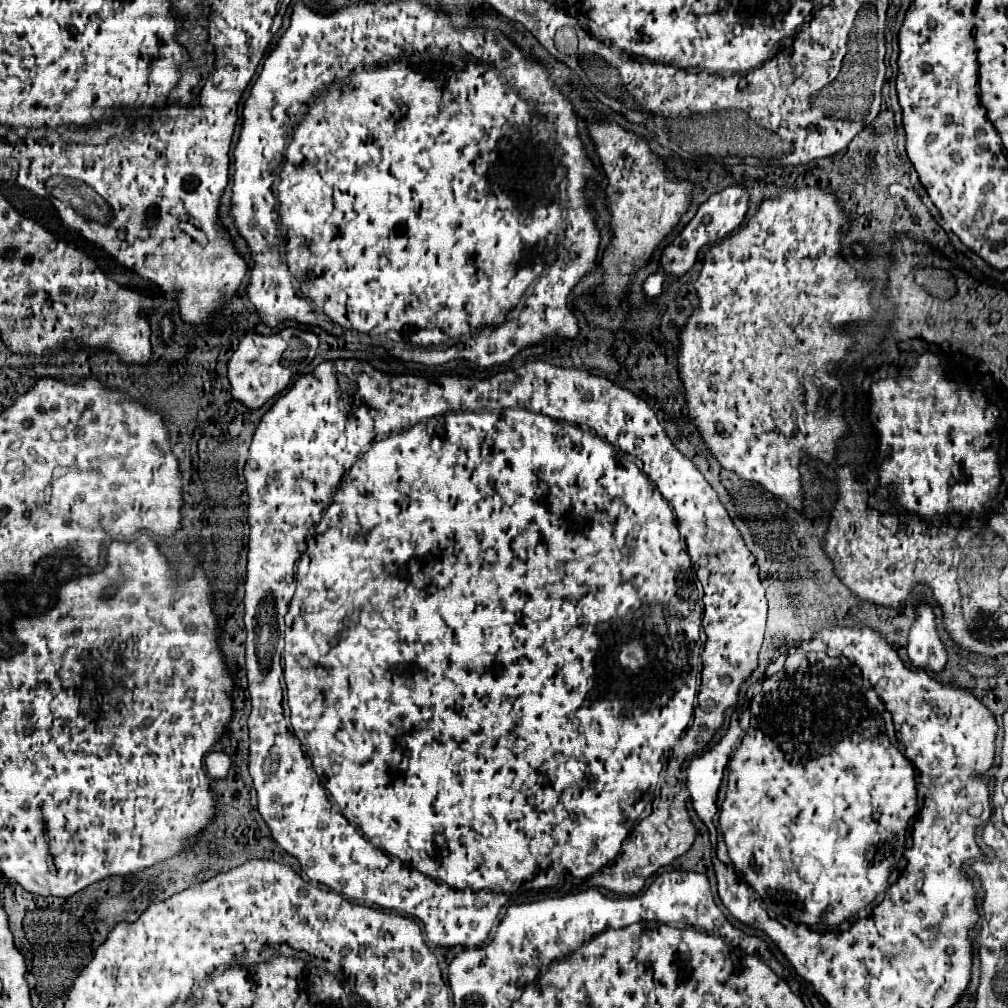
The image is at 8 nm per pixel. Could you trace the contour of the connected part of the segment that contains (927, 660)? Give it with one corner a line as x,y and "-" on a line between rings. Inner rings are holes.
921,604
917,610
917,622
911,626
907,654
915,668
929,668
935,674
943,672
947,664
947,652
937,636
933,610
927,604

